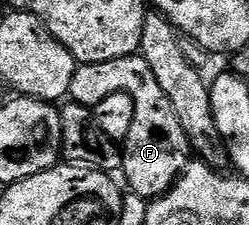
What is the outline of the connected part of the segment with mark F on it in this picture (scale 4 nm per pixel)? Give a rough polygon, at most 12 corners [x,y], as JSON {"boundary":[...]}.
{"boundary":[[139,55],[77,64],[68,97],[134,99],[122,142],[127,188],[168,192],[191,145]]}

